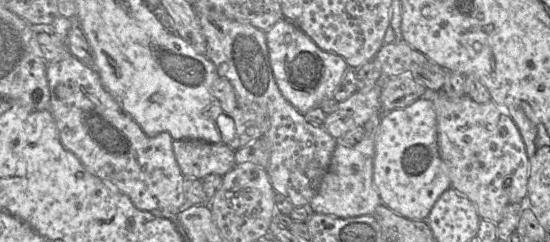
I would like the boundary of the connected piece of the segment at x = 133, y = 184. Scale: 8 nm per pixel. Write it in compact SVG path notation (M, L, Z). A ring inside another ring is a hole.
M74 56L48 63L50 112L62 145L91 174L125 194L142 211L179 211L188 204L184 179L167 132L146 135L103 85L97 71Z

